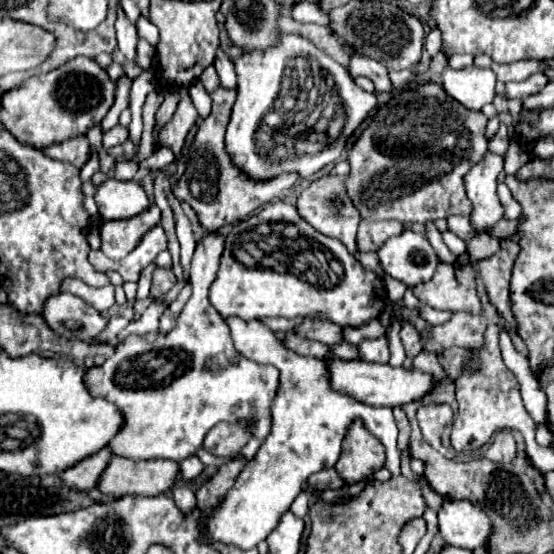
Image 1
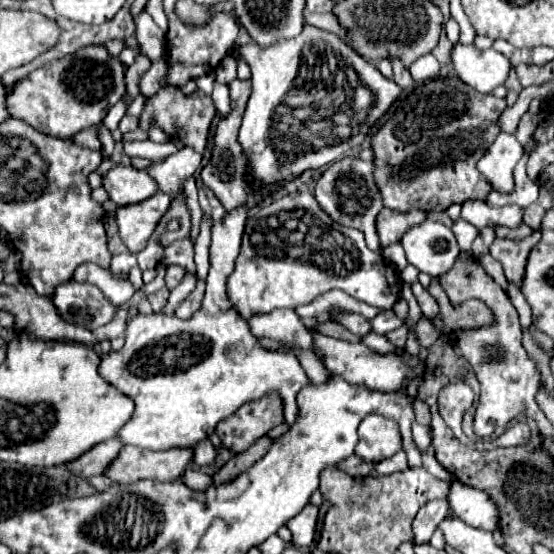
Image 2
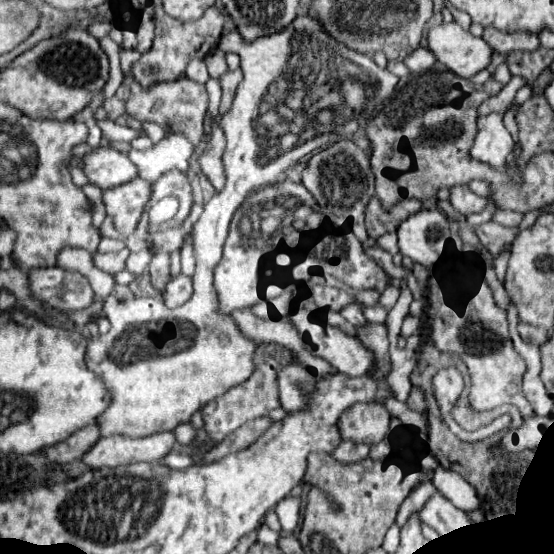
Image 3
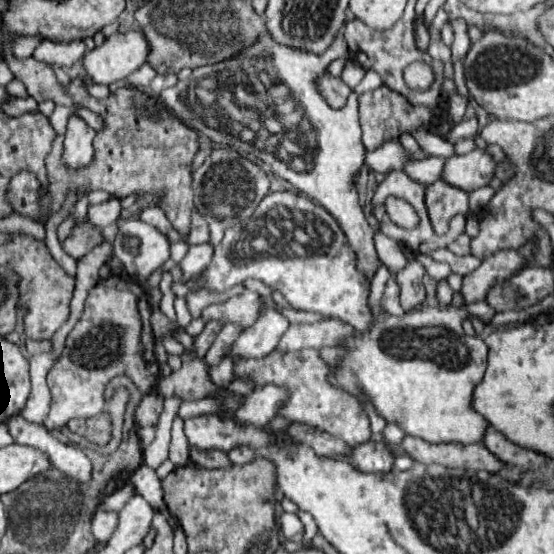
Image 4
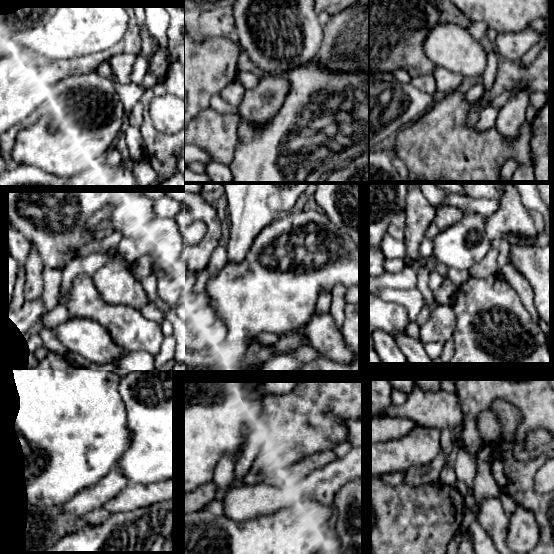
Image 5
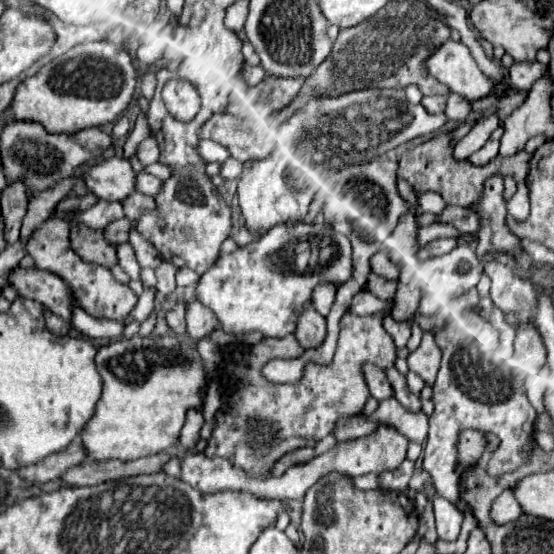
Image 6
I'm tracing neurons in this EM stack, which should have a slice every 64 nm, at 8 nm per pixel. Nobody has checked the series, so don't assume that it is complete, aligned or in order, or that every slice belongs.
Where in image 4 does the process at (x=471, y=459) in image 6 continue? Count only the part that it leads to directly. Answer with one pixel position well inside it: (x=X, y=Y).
(x=148, y=412)

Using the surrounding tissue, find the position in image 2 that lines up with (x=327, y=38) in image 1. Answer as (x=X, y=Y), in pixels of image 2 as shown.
(x=344, y=24)

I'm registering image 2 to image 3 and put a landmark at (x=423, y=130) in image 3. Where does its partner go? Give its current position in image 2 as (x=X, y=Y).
(x=434, y=143)

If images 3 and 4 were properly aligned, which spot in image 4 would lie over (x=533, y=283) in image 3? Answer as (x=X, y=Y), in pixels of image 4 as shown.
(x=37, y=296)

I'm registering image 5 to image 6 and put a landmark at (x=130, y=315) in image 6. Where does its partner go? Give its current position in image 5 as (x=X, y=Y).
(x=163, y=350)

